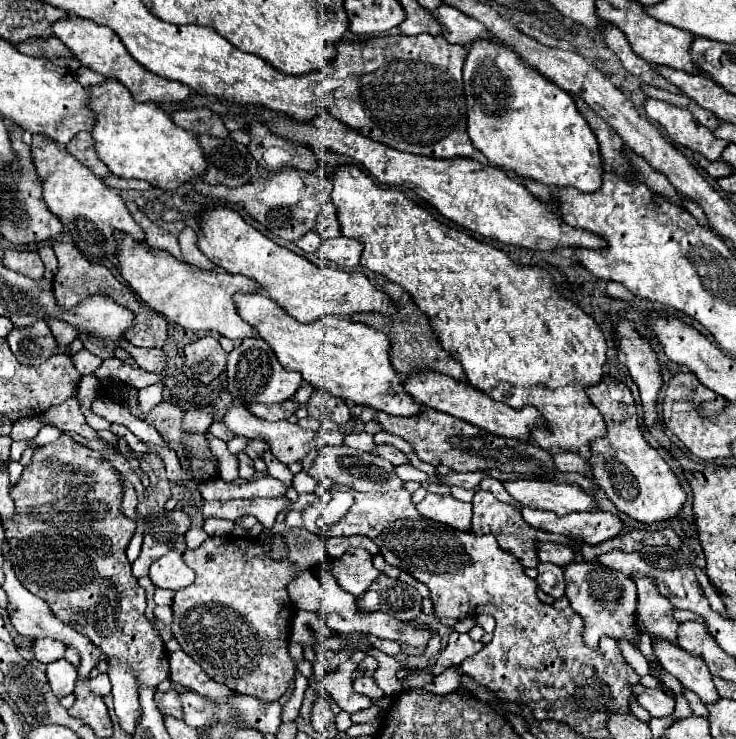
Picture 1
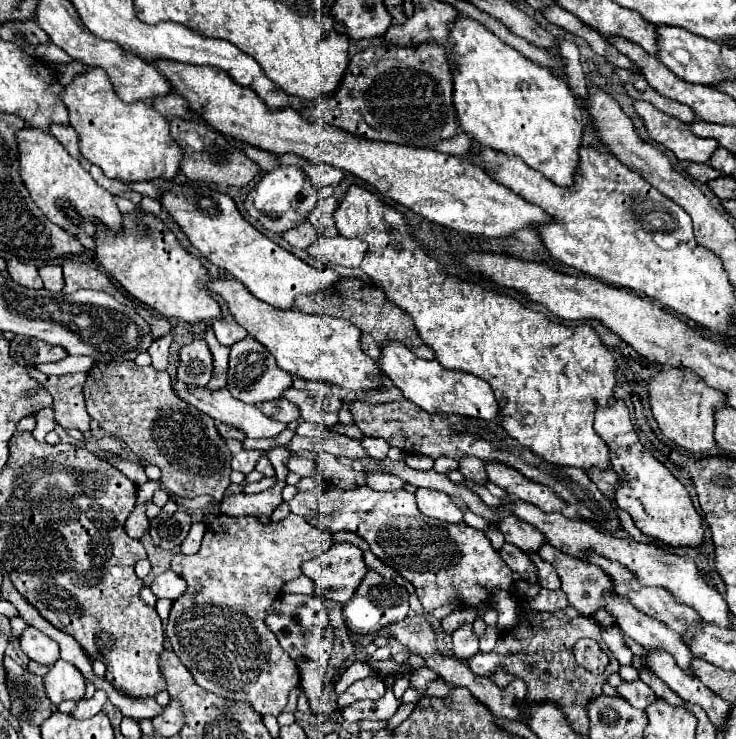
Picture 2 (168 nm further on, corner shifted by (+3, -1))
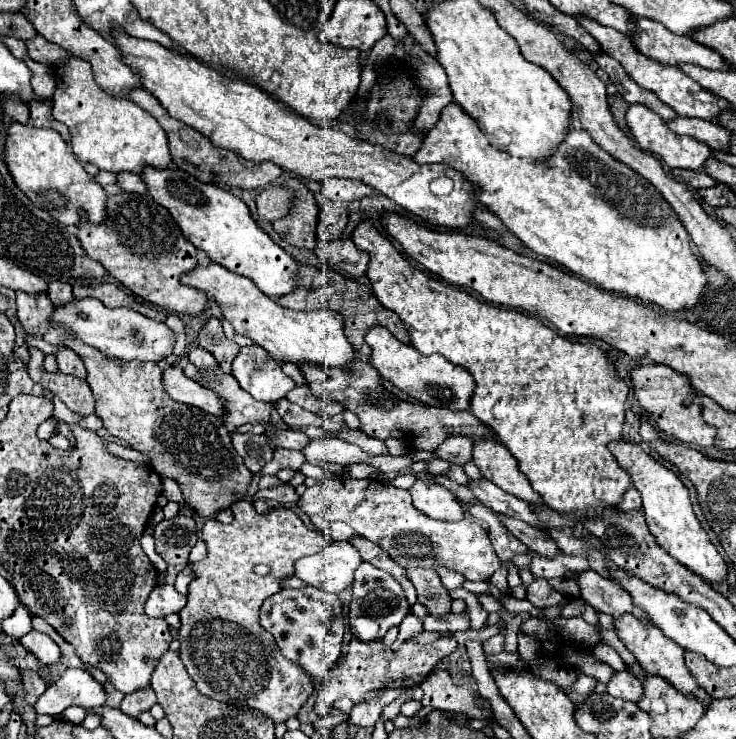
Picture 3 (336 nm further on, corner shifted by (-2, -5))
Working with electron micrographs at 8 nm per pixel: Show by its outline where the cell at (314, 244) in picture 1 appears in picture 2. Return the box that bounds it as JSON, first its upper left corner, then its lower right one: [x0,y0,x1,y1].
[281,220,317,248]

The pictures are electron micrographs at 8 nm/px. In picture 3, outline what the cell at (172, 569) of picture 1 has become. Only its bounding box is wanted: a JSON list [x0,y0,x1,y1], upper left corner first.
[146,586,186,616]

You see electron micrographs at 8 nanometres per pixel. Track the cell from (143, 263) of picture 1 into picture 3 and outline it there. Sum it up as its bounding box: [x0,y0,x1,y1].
[78,192,208,316]

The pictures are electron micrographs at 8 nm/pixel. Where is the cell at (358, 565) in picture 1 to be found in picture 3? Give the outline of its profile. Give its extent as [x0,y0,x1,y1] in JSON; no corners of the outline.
[296,542,362,594]

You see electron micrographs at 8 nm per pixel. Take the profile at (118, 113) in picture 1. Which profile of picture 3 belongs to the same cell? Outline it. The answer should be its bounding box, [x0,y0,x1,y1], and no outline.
[52,56,172,174]

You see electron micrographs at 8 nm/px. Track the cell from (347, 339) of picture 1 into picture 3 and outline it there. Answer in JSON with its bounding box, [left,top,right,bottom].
[180,264,356,370]

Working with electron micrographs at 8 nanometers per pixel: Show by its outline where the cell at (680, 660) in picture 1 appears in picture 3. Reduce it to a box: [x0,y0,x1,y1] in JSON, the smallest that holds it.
[576,570,650,622]

